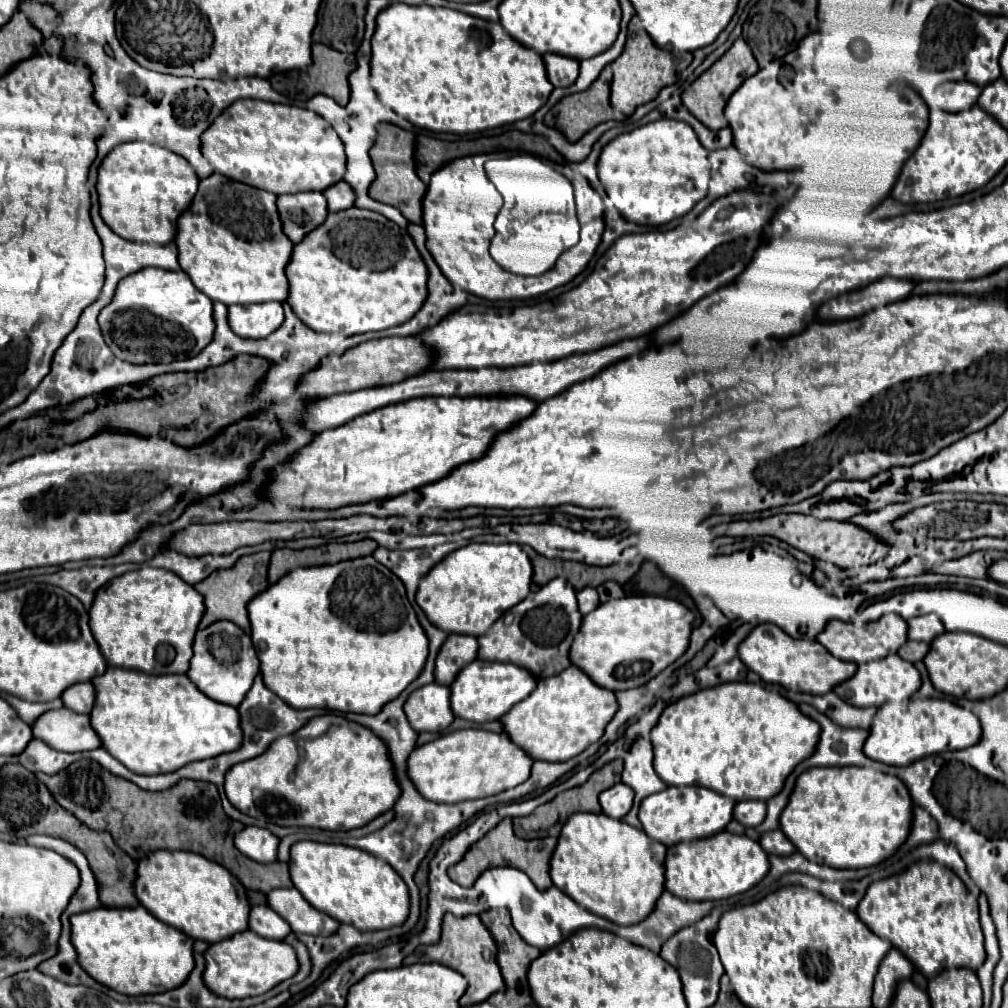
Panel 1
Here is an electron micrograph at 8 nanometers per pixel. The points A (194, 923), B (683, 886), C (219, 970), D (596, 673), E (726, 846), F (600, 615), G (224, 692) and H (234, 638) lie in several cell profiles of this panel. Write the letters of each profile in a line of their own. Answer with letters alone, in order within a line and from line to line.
A
B E
C
D F
G H

